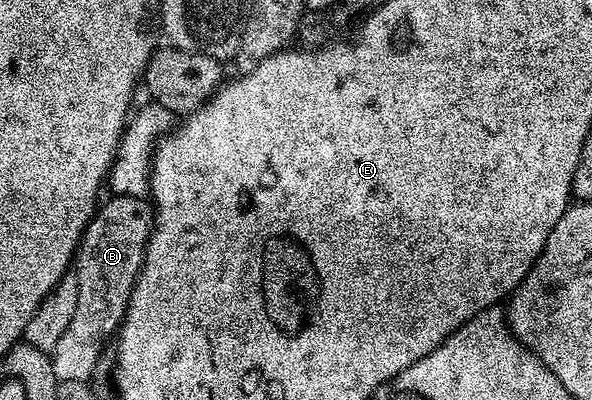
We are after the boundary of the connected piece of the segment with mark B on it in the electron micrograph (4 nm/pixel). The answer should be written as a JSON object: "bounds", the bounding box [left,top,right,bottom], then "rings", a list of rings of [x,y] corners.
{"bounds":[51,195,154,382],"rings":[[[113,195],[108,198],[95,209],[74,255],[72,272],[78,281],[76,312],[51,357],[59,382],[89,382],[96,360],[100,360],[103,350],[107,349],[109,342],[106,341],[109,338],[111,341],[122,325],[130,293],[146,255],[146,241],[154,224],[151,203],[145,197]]]}

